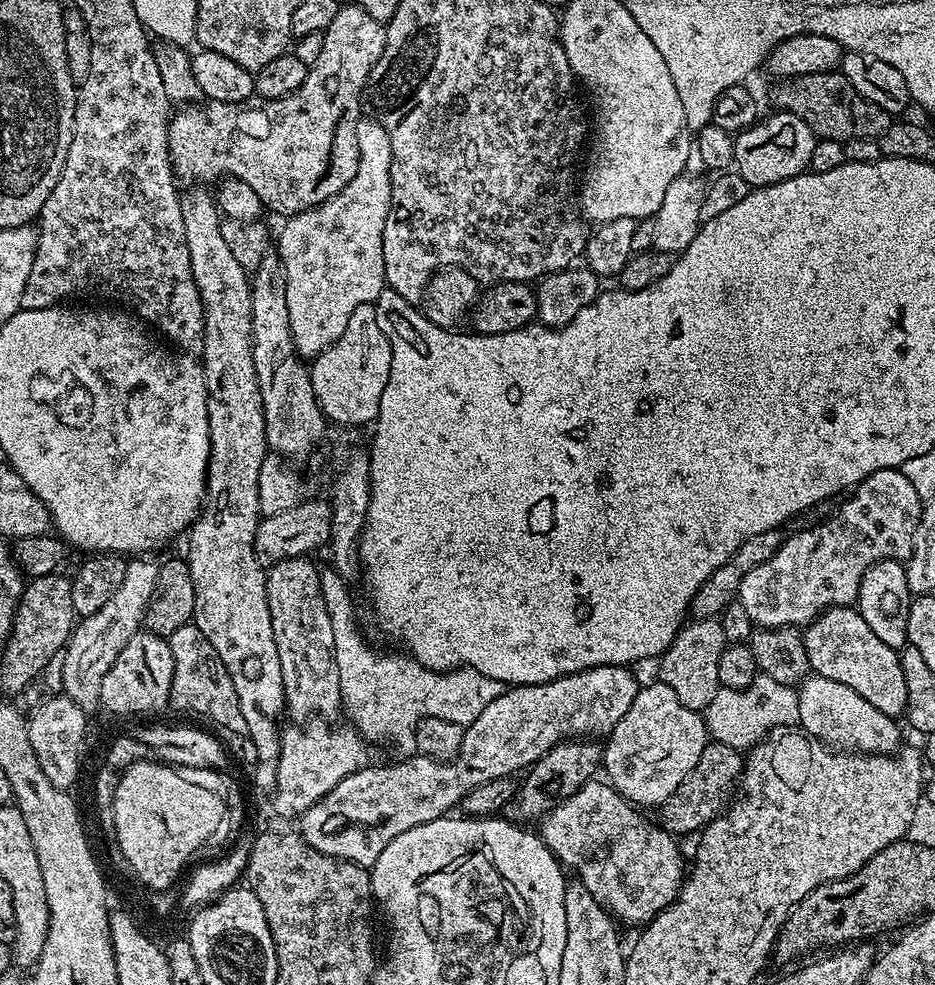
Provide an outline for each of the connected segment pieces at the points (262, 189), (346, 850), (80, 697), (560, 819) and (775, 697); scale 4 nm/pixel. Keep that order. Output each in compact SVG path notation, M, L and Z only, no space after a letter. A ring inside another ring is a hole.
M348 2L348 4L345 3L340 7L338 14L334 14L334 22L330 22L330 26L323 33L322 51L318 54L318 62L314 62L307 69L305 81L293 93L281 98L281 100L261 103L261 108L248 108L252 106L245 106L244 104L223 104L217 100L204 102L199 106L181 107L177 111L180 113L177 116L175 113L168 121L168 158L173 169L177 173L185 172L186 175L193 176L196 180L202 180L196 182L208 182L204 180L216 182L221 178L235 178L246 182L246 186L250 186L250 190L254 190L254 194L258 194L258 198L264 204L265 209L269 213L277 212L280 218L296 216L307 208L315 208L318 204L325 204L330 197L341 192L346 186L346 182L350 182L350 178L354 178L354 174L358 170L360 155L358 154L358 138L356 137L356 122L358 119L356 111L360 108L360 92L362 96L368 83L368 76L374 70L378 58L382 58L382 50L386 46L386 28L381 21L370 18L370 14L366 14L366 10L359 8L355 2Z
M603 664L597 668L588 668L585 672L559 676L557 680L551 680L545 684L517 684L509 687L498 698L494 698L494 702L490 702L490 706L486 706L486 710L482 710L482 714L478 714L478 718L474 718L472 724L465 727L462 746L455 758L452 760L431 760L429 756L412 754L407 758L400 758L397 764L384 764L381 768L371 768L371 766L359 768L357 772L352 772L346 778L342 778L342 782L338 782L338 786L334 786L334 790L330 790L330 794L323 796L314 806L310 806L302 813L298 820L298 823L300 823L298 831L307 844L314 846L314 850L318 850L322 854L333 856L339 860L348 860L351 864L371 866L378 858L378 854L382 854L382 850L386 845L394 838L398 838L398 834L406 834L407 832L423 829L425 826L435 825L432 823L439 816L446 815L451 808L455 809L459 805L460 799L466 794L470 794L470 790L474 790L474 786L482 786L482 782L490 782L494 778L502 778L503 776L515 777L517 775L516 772L521 771L520 773L523 773L525 770L531 769L537 760L540 760L555 744L560 744L563 740L607 738L614 730L614 726L618 726L618 722L622 722L622 718L626 718L626 710L630 710L630 705L634 703L634 698L640 693L641 681L636 681L636 676L632 671L631 667L622 664Z
M132 558L126 563L126 578L122 578L122 586L98 610L98 614L83 617L73 627L72 636L62 653L64 665L60 668L60 684L63 695L70 697L79 708L91 710L100 704L102 678L106 678L106 670L114 666L114 658L122 654L122 646L130 642L135 632L141 631L144 623L144 607L148 604L150 594L154 594L154 582L158 582L160 564L152 558Z
M593 778L583 784L573 796L566 798L554 810L550 810L538 824L538 835L565 869L576 871L575 879L584 884L594 899L617 921L643 926L653 920L660 911L676 901L680 886L686 879L686 864L680 857L673 833L659 823L647 820L643 811L629 804L611 783Z
M757 674L748 688L735 692L720 687L706 709L708 734L712 740L733 746L759 742L773 730L799 725L799 691L793 685L774 682L774 678Z

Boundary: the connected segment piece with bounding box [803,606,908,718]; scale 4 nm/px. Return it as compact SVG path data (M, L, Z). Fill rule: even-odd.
M852 606L830 607L807 625L803 634L806 658L815 675L850 686L850 690L862 694L882 714L900 718L907 713L906 678L902 675L900 652L875 636L859 610Z

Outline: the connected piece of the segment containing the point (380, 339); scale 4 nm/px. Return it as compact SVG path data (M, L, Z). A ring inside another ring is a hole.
M358 306L344 333L310 364L314 394L325 417L336 424L371 425L382 402L382 390L386 390L390 378L391 357L390 342L378 330L375 307Z

